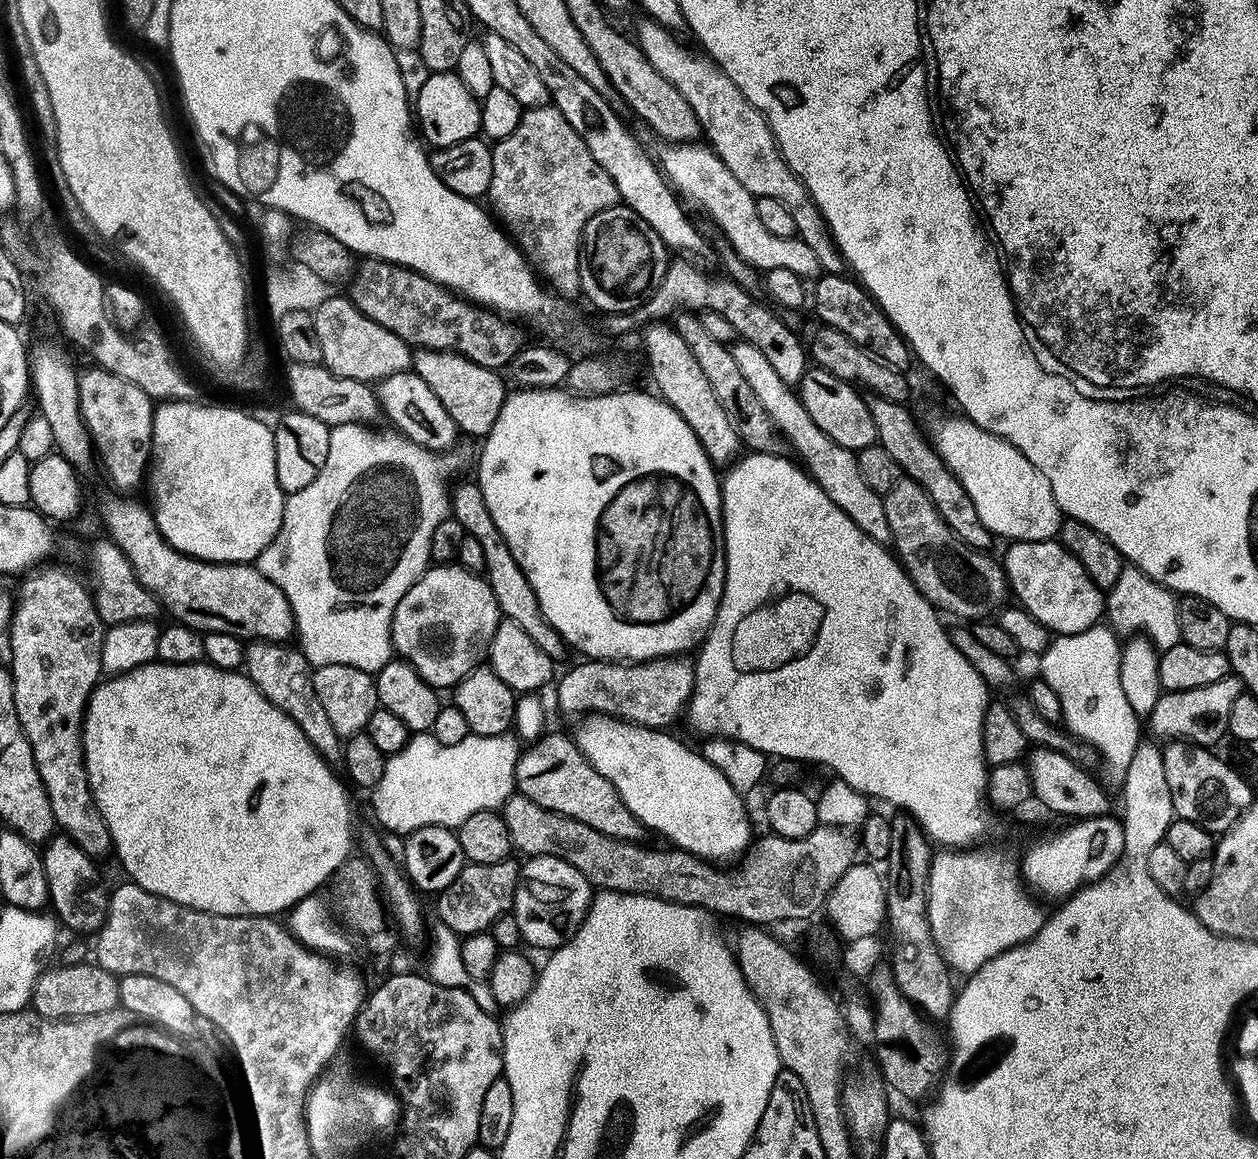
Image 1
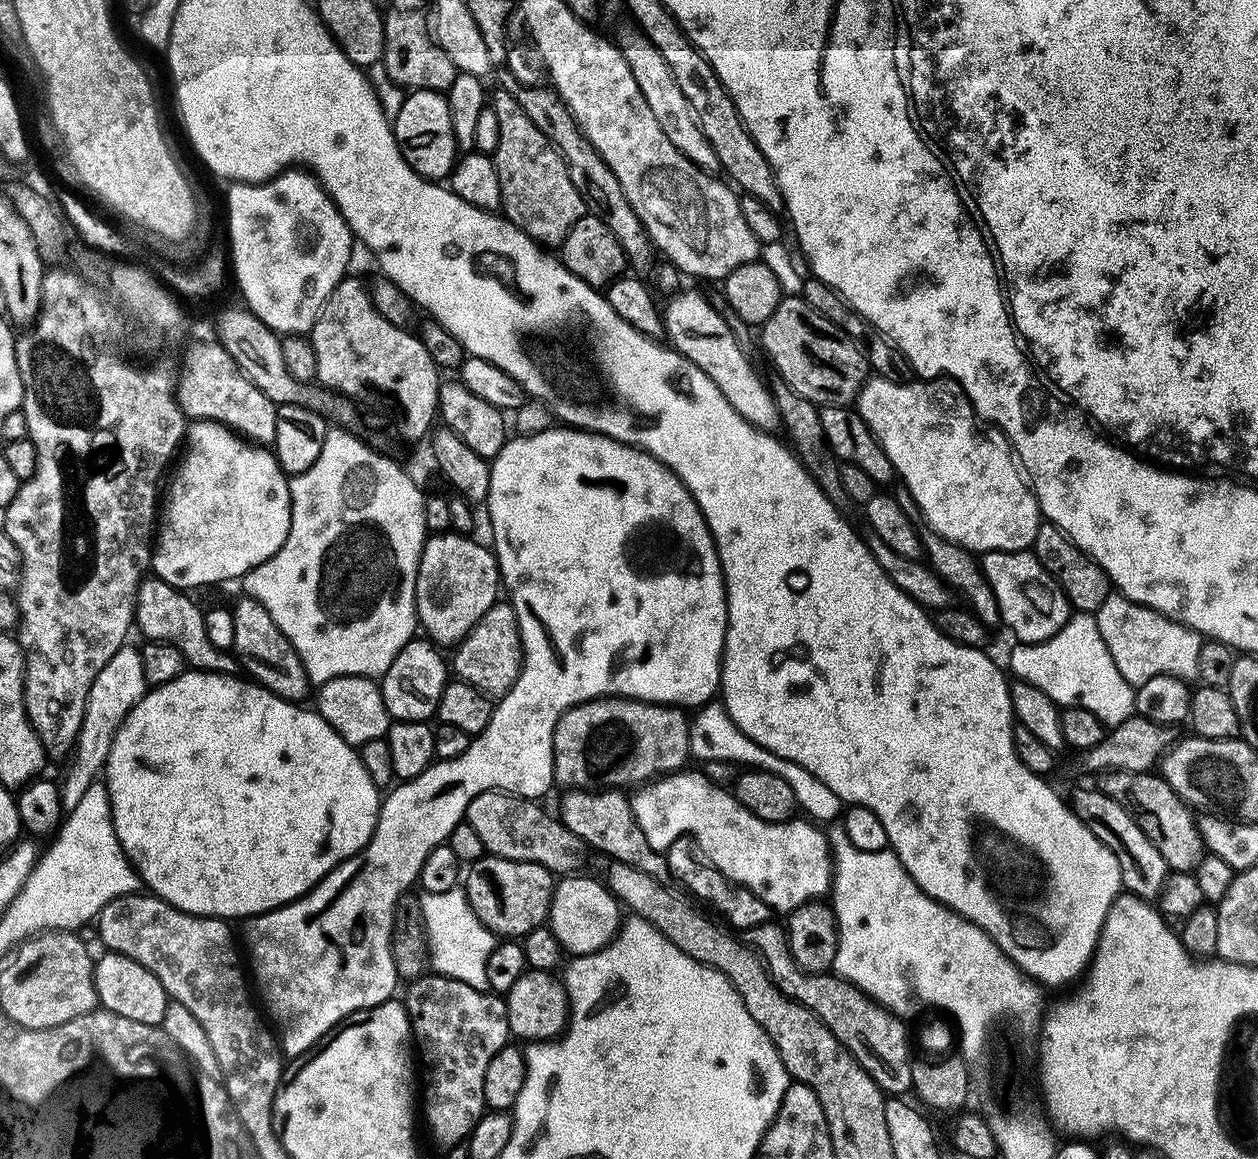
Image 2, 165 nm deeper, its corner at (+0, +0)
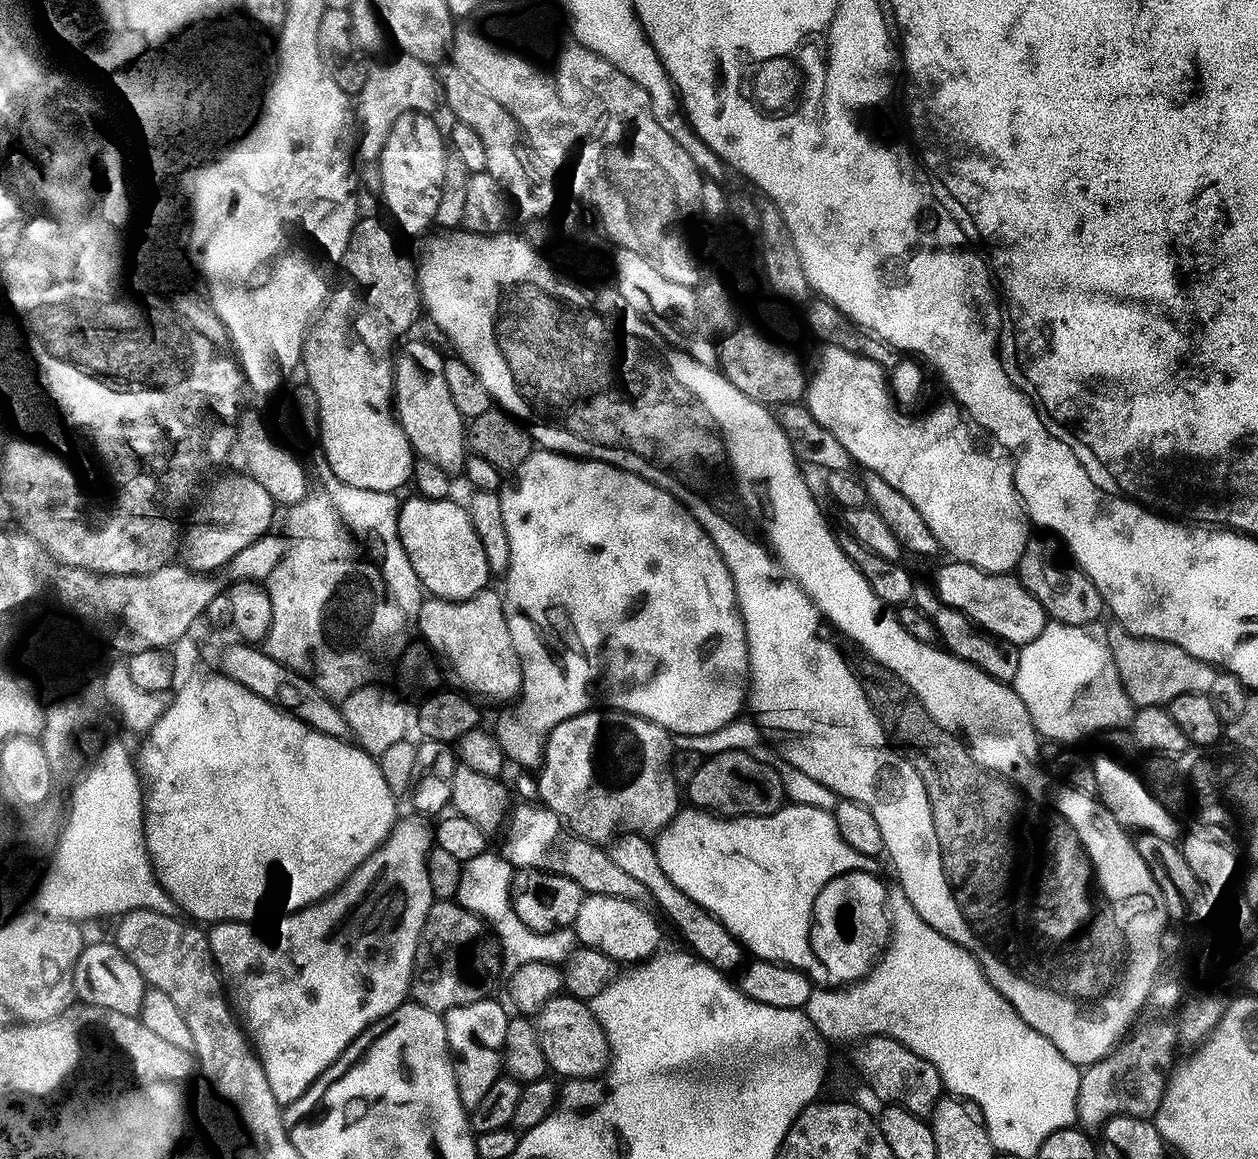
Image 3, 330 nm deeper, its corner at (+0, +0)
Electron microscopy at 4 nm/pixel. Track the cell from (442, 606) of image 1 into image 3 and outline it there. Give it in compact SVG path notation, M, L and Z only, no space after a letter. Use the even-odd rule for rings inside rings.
M412 494L408 501L400 504L398 514L398 534L406 558L420 579L421 589L437 600L474 598L474 594L490 584L486 554L482 554L482 542L478 542L478 534L474 534L467 507L454 501L452 498L428 500Z

